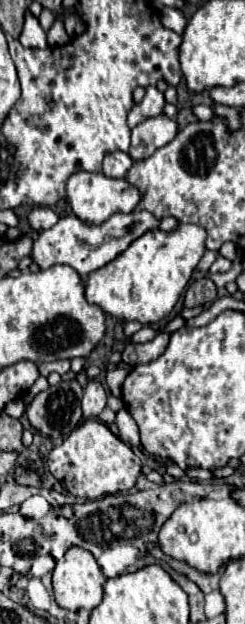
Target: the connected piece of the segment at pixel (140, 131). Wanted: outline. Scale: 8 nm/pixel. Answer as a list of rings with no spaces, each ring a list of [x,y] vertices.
[[[167,115],[145,119],[143,123],[139,123],[137,127],[131,129],[129,157],[133,161],[147,159],[149,155],[155,153],[153,149],[167,145],[175,135],[177,135],[175,119],[169,119]]]

